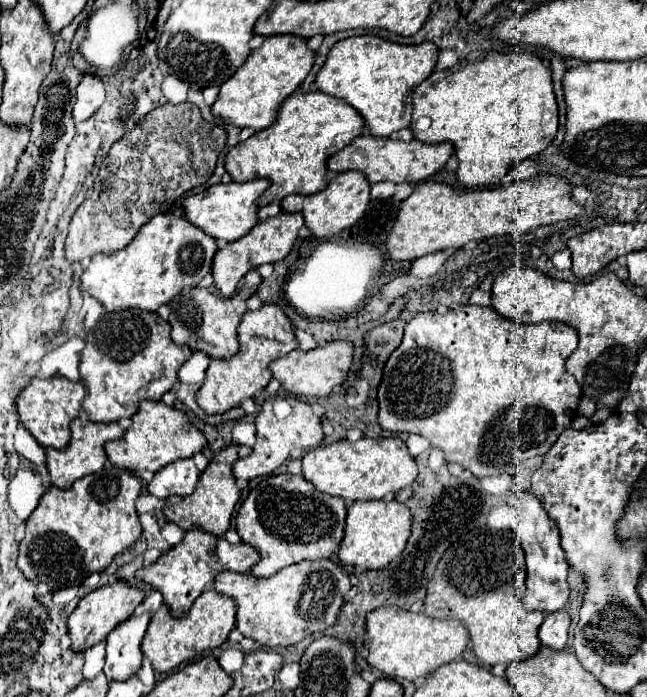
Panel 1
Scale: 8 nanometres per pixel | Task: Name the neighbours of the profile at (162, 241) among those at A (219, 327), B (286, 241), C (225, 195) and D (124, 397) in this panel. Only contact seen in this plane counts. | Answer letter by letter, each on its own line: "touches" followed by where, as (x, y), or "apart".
A: touches (180, 292)
B: touches (212, 259)
C: touches (199, 228)
D: touches (133, 308)

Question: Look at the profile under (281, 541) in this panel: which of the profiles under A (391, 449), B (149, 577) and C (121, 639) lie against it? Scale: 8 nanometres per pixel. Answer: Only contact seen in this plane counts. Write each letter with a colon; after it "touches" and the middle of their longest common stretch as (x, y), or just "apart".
A: touches (323, 491)
B: touches (257, 553)
C: apart

